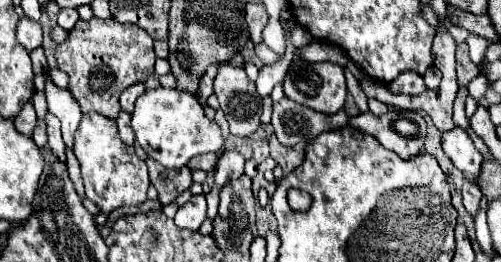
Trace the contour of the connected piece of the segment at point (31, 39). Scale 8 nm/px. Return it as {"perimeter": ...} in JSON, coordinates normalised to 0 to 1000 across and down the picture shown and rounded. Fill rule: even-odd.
{"perimeter":[[[44,69],[32,107],[32,145],[60,198],[84,168],[84,107],[76,84],[64,84],[60,69]]]}

